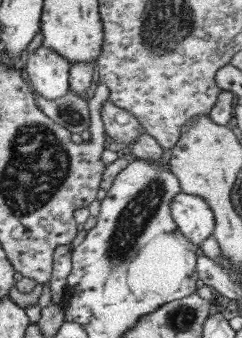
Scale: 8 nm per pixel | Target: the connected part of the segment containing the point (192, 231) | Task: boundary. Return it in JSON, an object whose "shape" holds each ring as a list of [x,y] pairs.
{"shape":[[[179,193],[171,203],[171,216],[178,229],[192,243],[201,243],[215,230],[215,217],[210,206],[197,195]]]}

